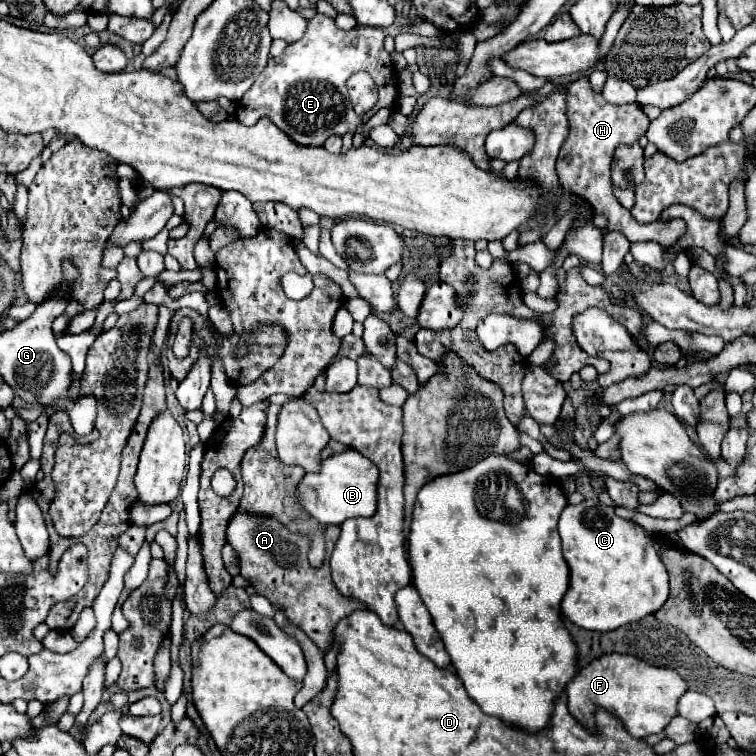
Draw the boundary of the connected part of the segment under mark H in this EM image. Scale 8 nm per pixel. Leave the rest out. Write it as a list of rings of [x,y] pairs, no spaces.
[[[580,76],[578,80],[570,82],[566,86],[568,90],[568,124],[570,124],[570,134],[564,140],[560,148],[560,156],[556,162],[556,172],[560,178],[562,188],[572,190],[576,194],[582,194],[582,198],[594,208],[596,214],[602,214],[608,222],[606,230],[616,230],[622,232],[630,242],[658,242],[666,250],[674,248],[678,240],[686,232],[686,224],[682,218],[676,218],[674,222],[666,222],[662,218],[648,222],[648,224],[638,224],[638,220],[630,214],[628,208],[624,208],[618,198],[614,196],[614,188],[610,182],[610,162],[612,154],[618,146],[622,144],[636,144],[644,134],[650,124],[648,116],[642,112],[638,102],[630,104],[610,104],[602,98],[600,92],[594,92],[590,86],[588,76]]]

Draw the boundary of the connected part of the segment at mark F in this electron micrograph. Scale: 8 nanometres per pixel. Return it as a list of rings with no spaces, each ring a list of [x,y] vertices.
[[[602,654],[582,668],[566,685],[567,707],[584,726],[594,726],[594,710],[600,706],[618,716],[634,738],[662,732],[676,716],[676,702],[686,692],[686,682],[670,668],[658,668],[628,654]]]

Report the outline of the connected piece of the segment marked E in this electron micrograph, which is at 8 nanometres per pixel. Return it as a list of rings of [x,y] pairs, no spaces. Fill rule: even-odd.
[[[316,14],[308,20],[306,34],[286,46],[286,50],[268,60],[268,66],[256,78],[252,88],[236,104],[236,118],[252,126],[258,118],[270,118],[282,132],[286,132],[298,144],[322,146],[332,134],[344,136],[348,130],[356,130],[360,122],[366,122],[374,112],[388,106],[394,108],[398,96],[396,74],[390,54],[384,50],[384,32],[372,26],[356,26],[352,30],[338,30],[334,18]],[[356,72],[370,72],[378,86],[378,102],[366,114],[356,114],[346,90],[346,80]]]

